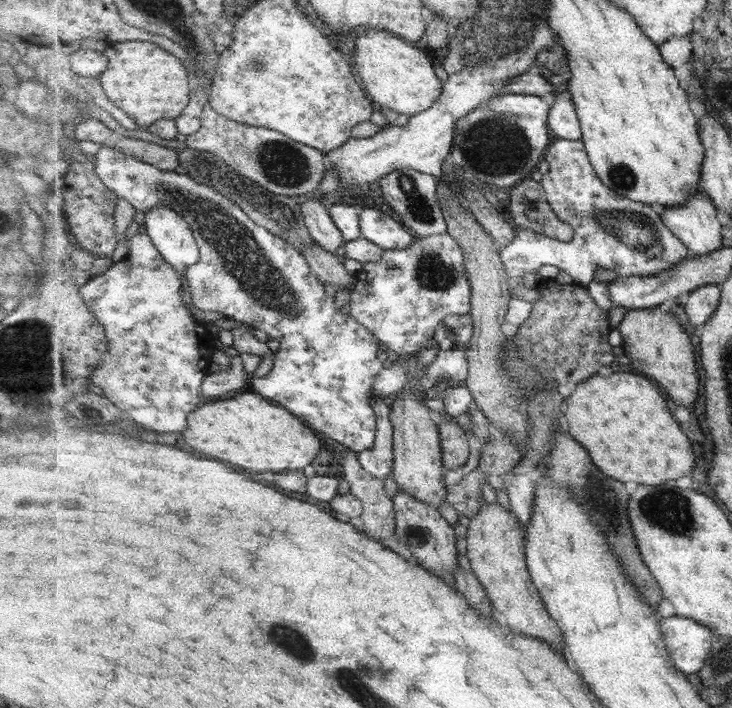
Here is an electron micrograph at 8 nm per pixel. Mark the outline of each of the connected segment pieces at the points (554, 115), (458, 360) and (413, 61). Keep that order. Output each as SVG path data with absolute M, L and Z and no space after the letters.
M562 95L554 98L549 111L548 127L555 139L582 140L583 133L575 103Z
M442 350L438 352L435 361L428 366L426 377L422 380L421 392L426 390L439 380L448 377L453 381L467 380L470 375L470 364L465 350Z
M366 29L356 36L353 68L372 100L409 116L429 110L444 89L431 63L431 53L387 30Z

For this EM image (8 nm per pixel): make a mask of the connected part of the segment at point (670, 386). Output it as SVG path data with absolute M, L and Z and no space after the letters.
M659 307L630 309L617 329L622 335L621 346L635 370L659 382L669 394L669 398L677 404L693 408L699 398L701 374L697 368L697 354L693 350L693 342L674 313L663 312Z

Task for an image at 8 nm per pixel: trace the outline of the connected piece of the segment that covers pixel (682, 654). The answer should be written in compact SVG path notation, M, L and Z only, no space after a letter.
M677 614L660 618L660 623L675 666L685 674L698 674L712 652L716 632L697 620Z

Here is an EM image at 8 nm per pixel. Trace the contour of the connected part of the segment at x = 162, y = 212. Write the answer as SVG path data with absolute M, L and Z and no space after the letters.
M156 206L144 216L144 230L156 244L157 250L164 256L165 261L170 262L183 276L186 270L201 260L200 246L193 233L189 222L168 206Z

